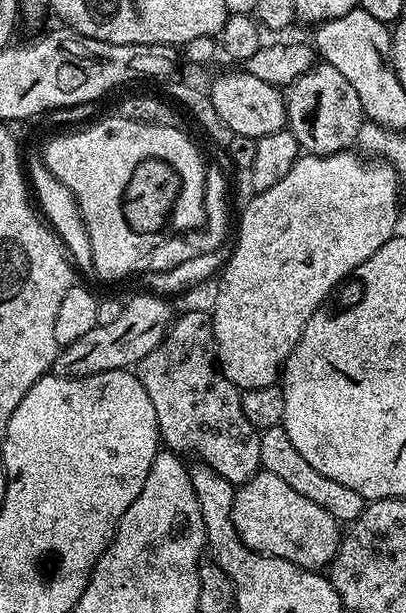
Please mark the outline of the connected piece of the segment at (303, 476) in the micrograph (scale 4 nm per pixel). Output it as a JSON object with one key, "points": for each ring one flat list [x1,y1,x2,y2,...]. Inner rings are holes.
{"points":[[284,425,260,430,259,459,264,472,283,479,283,483,288,483,294,491,299,491,299,495,311,499,311,503,319,503,319,507,323,507,323,511,330,513,339,523,355,522,359,519,359,515,364,513,367,502,359,495,359,491,351,491,351,487,343,487,343,483,335,483,335,479,319,475,319,471,315,471,315,467,311,467,311,463,307,463,307,459,303,459,299,451,295,451,291,439,287,439]]}

